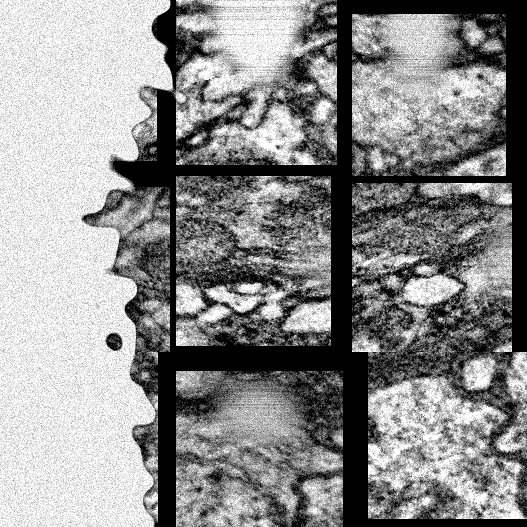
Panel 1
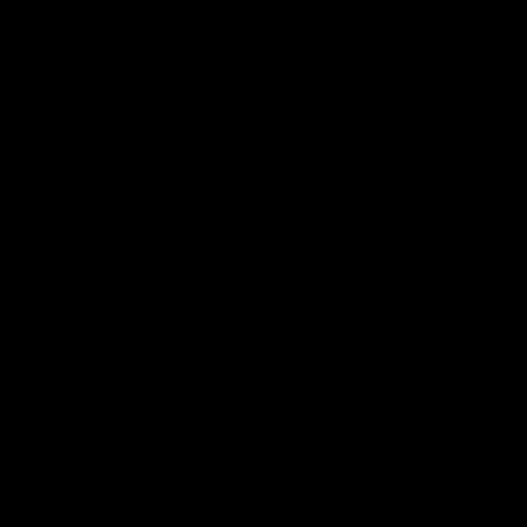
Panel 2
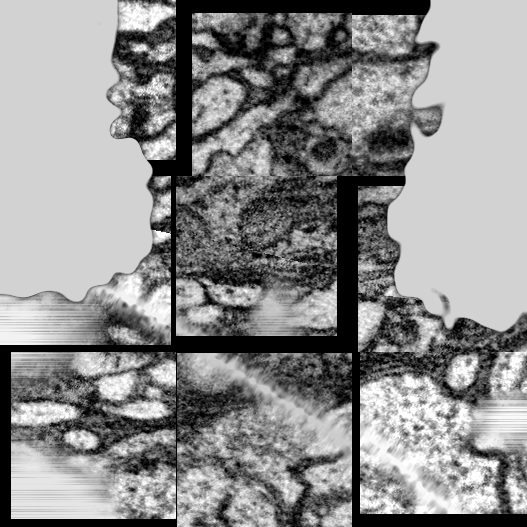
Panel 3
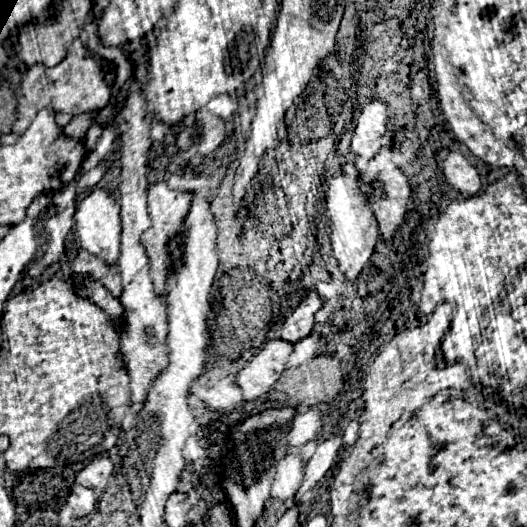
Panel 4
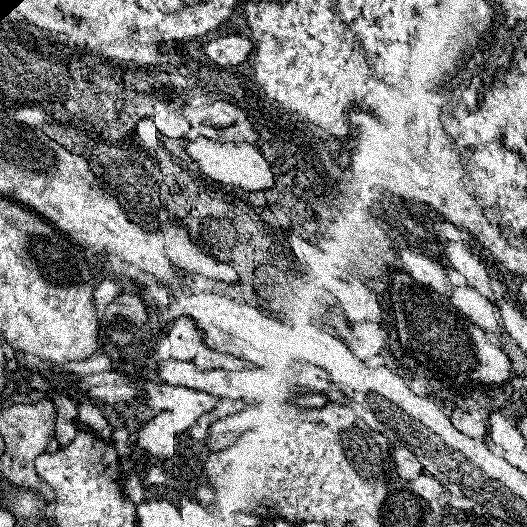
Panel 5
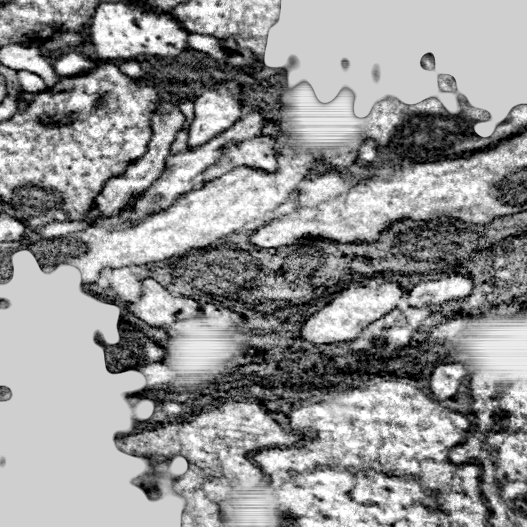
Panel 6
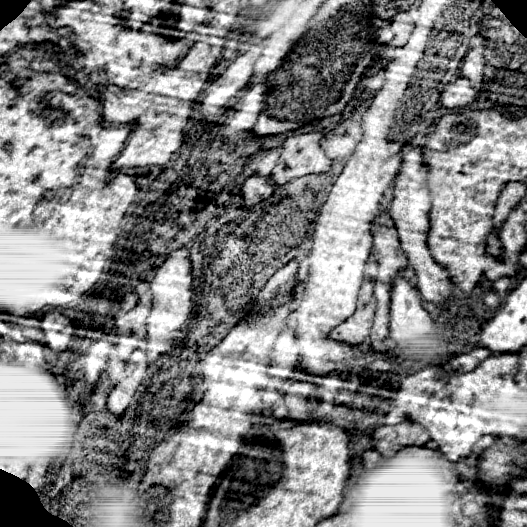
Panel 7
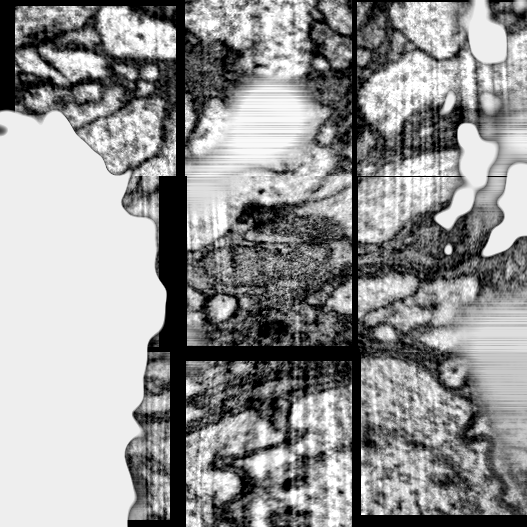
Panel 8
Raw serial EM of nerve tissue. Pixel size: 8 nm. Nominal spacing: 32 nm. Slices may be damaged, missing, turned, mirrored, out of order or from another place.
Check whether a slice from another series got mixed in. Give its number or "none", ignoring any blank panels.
none

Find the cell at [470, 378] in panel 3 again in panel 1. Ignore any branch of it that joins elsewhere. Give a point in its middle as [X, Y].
[479, 374]

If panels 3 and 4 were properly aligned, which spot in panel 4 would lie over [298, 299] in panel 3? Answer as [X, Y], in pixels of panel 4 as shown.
[334, 257]

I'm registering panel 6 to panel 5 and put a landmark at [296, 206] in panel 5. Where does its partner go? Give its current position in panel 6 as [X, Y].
[261, 344]

